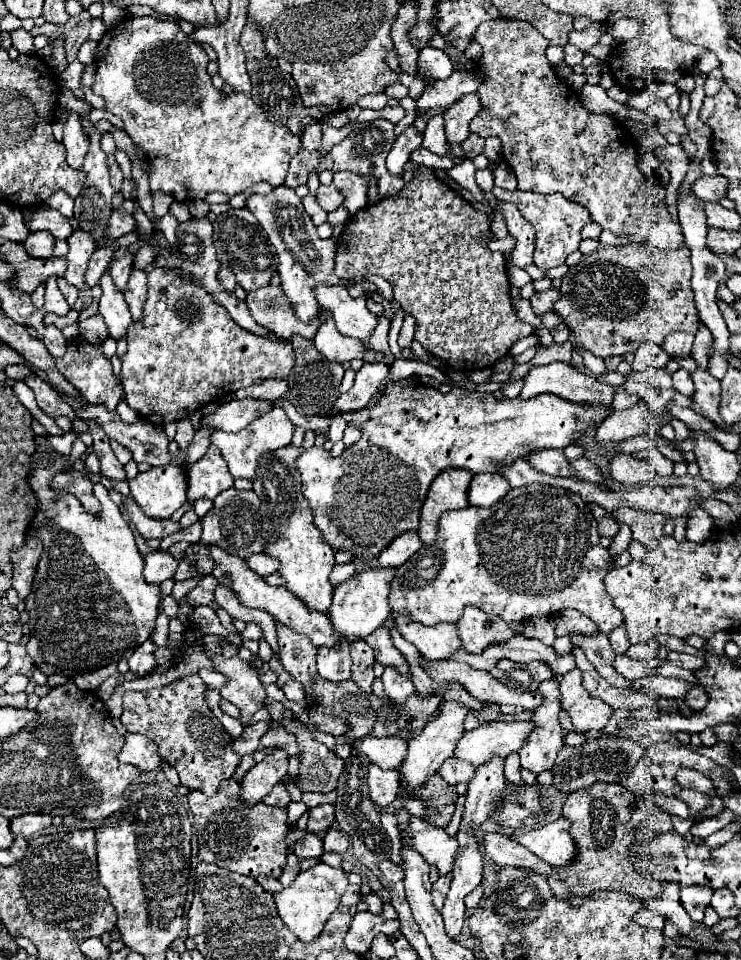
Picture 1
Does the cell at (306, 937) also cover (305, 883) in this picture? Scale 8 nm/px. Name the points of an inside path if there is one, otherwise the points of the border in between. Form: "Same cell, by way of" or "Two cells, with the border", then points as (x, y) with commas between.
Same cell, by way of (309, 910)

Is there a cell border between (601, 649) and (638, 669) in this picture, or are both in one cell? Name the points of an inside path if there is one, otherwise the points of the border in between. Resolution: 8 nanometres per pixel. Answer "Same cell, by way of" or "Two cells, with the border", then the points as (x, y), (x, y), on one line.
Two cells, with the border (617, 655), (614, 662), (615, 669), (623, 677), (625, 677), (626, 680), (631, 681)

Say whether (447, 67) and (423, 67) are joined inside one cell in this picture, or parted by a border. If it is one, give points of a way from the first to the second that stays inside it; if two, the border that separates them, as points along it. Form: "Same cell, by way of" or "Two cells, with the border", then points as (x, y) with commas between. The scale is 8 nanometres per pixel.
Same cell, by way of (435, 65)

